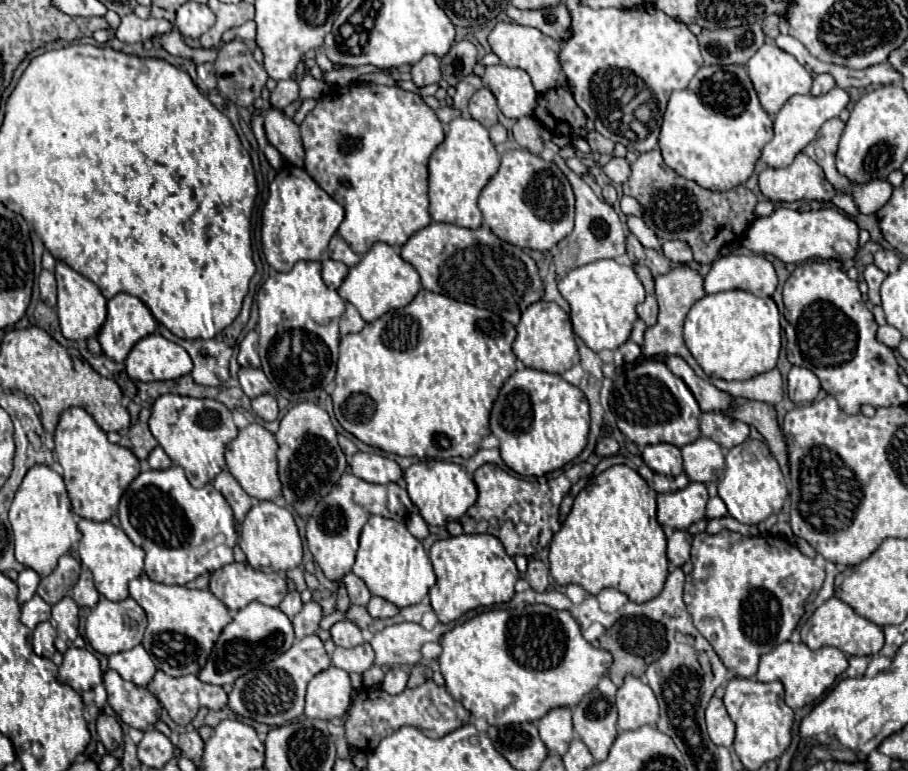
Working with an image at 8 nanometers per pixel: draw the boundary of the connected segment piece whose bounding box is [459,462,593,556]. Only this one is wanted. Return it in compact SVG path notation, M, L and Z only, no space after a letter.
M589 462L575 464L563 470L563 474L553 480L553 488L543 492L543 488L537 482L515 478L507 474L505 470L501 470L497 464L483 464L473 474L473 482L477 484L479 498L459 520L463 526L463 532L495 536L497 540L501 540L509 556L517 556L517 554L533 556L539 552L539 548L543 548L545 544L551 544L553 534L561 528L559 504L563 496L571 490L571 486L579 478L589 476L591 472L593 472L593 466Z

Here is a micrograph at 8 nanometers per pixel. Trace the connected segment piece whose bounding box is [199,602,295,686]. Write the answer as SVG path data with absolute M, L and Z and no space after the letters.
M251 602L245 608L241 608L233 622L225 626L219 640L215 642L215 648L205 664L205 668L199 672L199 680L205 684L233 684L239 676L247 674L249 670L271 662L275 656L281 656L291 648L295 640L293 624L291 620L279 610L271 608L259 602Z

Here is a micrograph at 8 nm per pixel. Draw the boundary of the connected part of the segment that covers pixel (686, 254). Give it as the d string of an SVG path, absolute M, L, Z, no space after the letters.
M671 240L671 242L665 242L663 244L663 254L675 262L675 264L691 264L693 262L693 252L691 248L681 242L681 240Z

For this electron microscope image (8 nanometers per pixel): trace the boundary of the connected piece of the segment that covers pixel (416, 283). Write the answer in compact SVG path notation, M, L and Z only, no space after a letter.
M375 242L371 250L361 256L361 262L349 268L347 280L343 280L343 288L339 288L337 292L343 300L351 302L357 308L365 322L371 322L391 310L405 308L419 290L421 280L415 268L409 262L405 262L389 244Z

